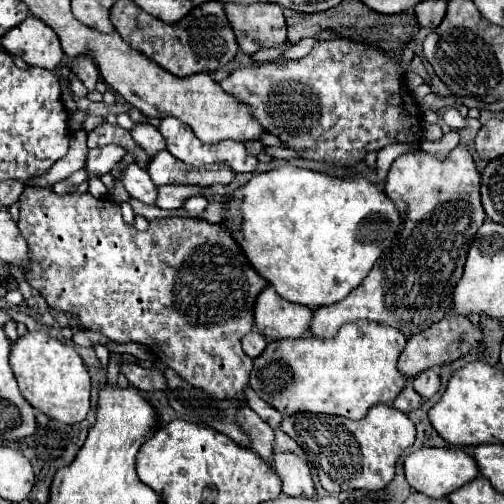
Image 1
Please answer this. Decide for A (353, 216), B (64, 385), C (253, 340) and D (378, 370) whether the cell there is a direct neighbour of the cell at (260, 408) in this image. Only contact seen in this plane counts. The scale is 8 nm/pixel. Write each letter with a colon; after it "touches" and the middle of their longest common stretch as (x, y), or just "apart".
A: apart
B: apart
C: apart
D: touches (265, 401)

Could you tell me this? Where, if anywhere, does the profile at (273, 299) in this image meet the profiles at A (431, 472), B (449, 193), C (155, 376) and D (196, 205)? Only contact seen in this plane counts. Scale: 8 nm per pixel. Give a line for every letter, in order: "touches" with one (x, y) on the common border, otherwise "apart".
A: apart
B: touches (311, 321)
C: apart
D: apart

